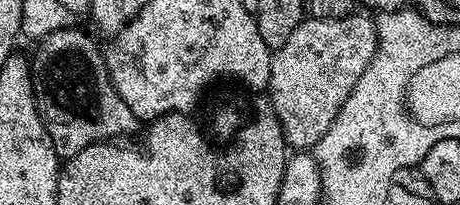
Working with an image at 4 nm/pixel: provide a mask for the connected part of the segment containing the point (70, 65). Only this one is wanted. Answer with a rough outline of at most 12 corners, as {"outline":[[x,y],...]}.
{"outline":[[38,40],[31,87],[60,160],[131,135],[101,47]]}

